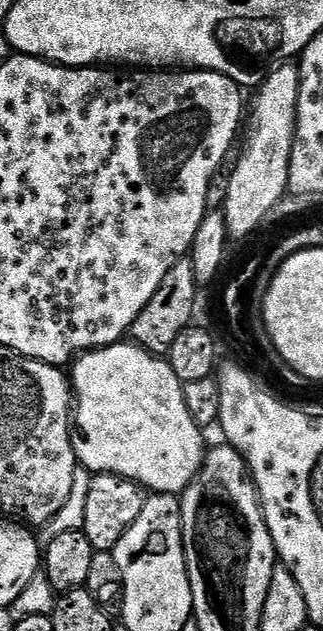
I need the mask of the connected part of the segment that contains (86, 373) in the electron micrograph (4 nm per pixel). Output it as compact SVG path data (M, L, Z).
M134 342L110 344L108 348L97 348L93 352L85 352L82 356L78 357L70 369L69 379L73 389L73 431L71 434L71 445L75 451L76 461L82 467L86 468L88 472L92 474L112 472L121 478L129 478L130 480L137 481L148 493L164 492L170 496L182 494L194 482L197 473L203 469L203 457L205 455L203 436L205 436L205 432L204 429L197 426L197 422L193 422L193 418L189 418L189 410L185 410L185 402L183 401L184 384L179 381L177 374L173 374L171 365L167 363L164 357L154 356L151 352L146 352L144 348L140 348Z

